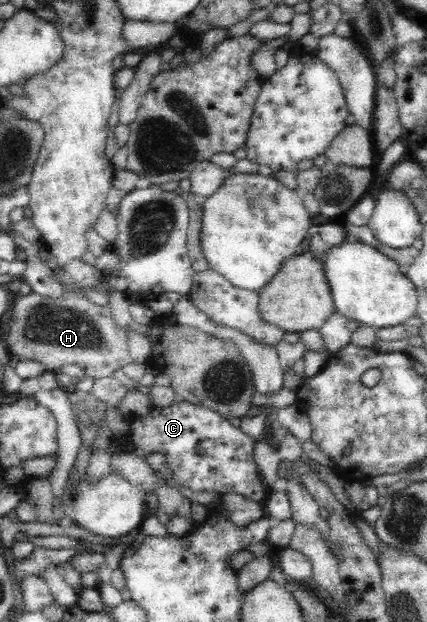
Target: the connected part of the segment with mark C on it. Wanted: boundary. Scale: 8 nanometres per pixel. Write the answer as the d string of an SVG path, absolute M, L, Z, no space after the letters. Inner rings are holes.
M178 401L169 407L154 406L147 415L127 418L131 421L130 430L123 436L112 437L109 446L112 454L128 452L145 459L147 453L163 453L174 479L183 487L193 491L215 489L220 495L235 492L257 502L267 497L266 483L253 460L253 444L256 441L241 427L233 427L230 420L216 411ZM197 447L203 447L204 456L195 453Z

